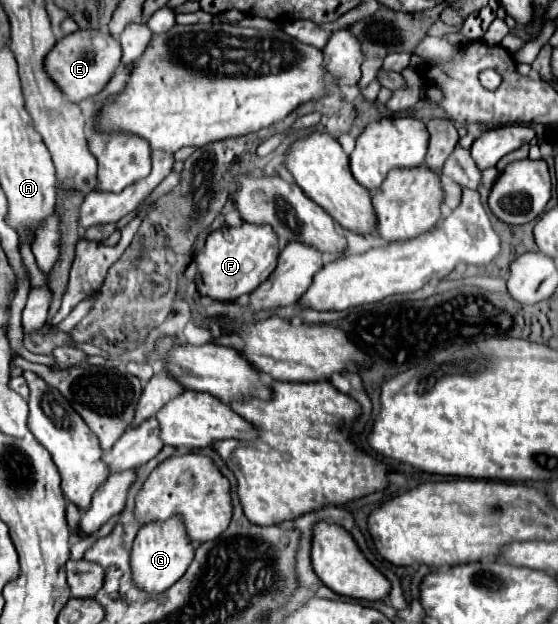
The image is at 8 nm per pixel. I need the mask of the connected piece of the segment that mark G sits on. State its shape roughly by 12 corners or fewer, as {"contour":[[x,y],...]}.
{"contour":[[140,527],[132,581],[148,595],[170,589],[194,547],[182,527]]}

